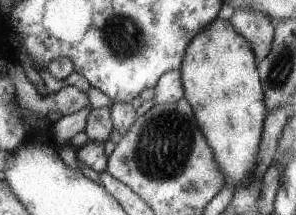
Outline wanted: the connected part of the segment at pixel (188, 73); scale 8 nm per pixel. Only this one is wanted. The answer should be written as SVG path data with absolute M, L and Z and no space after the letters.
M217 16L206 28L195 34L179 69L184 97L193 107L198 125L214 149L216 162L224 175L224 180L235 189L252 178L252 169L257 159L266 118L264 93L257 62L250 43L234 28L231 21Z

